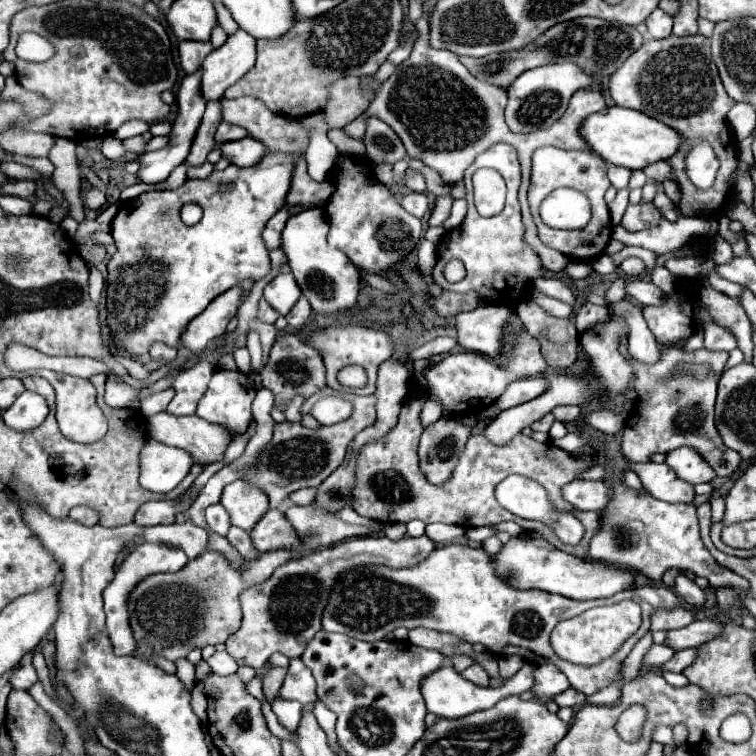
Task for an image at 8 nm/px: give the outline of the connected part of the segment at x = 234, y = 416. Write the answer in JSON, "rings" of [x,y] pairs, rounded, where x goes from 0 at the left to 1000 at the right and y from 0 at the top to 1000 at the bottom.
{"rings":[[[287,488],[282,493],[282,501],[276,504],[274,520],[266,525],[261,536],[261,549],[274,554],[276,560],[295,562],[306,578],[316,578],[329,567],[332,560],[332,533],[337,528],[337,515],[327,509],[327,496],[319,491],[300,491],[300,488]]]}

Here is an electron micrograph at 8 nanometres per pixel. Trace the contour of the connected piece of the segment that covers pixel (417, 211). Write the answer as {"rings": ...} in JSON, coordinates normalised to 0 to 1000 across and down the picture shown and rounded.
{"rings":[[[541,255],[541,258],[536,258],[533,263],[530,263],[530,271],[541,279],[541,282],[546,282],[549,287],[560,287],[562,282],[565,282],[565,276],[567,276],[567,261],[562,258],[562,255]]]}

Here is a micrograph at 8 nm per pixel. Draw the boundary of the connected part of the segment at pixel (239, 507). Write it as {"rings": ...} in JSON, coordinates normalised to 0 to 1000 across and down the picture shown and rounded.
{"rings":[[[308,636],[295,647],[292,668],[300,673],[306,692],[329,702],[356,673],[353,655],[324,636]]]}

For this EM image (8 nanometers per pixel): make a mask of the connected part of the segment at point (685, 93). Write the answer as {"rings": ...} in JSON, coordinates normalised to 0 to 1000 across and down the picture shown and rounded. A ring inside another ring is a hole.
{"rings":[[[888,46],[872,54],[853,54],[808,99],[806,120],[808,120],[811,134],[819,142],[832,142],[832,144],[856,149],[858,155],[888,165],[906,181],[906,189],[901,192],[898,202],[882,213],[896,231],[896,242],[903,258],[898,282],[901,284],[925,284],[925,282],[940,282],[940,279],[954,276],[951,271],[964,261],[962,239],[967,229],[975,224],[975,197],[972,192],[967,192],[970,184],[959,163],[959,152],[972,139],[972,134],[964,131],[964,126],[956,118],[956,110],[951,104],[948,89],[940,75],[938,52],[930,46],[919,46],[919,49]],[[922,187],[935,187],[943,194],[954,216],[946,242],[938,250],[922,250],[906,229],[906,208]]]}

